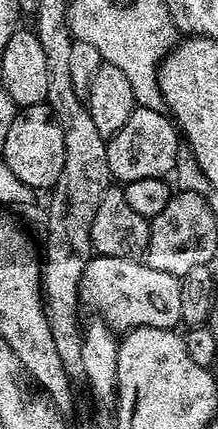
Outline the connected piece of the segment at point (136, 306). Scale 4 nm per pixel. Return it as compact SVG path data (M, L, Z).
M113 256L92 257L83 273L81 288L86 297L87 294L91 297L91 302L97 309L107 313L105 321L116 332L136 330L142 326L170 330L183 322L182 281L169 272L161 272L157 268L148 266L143 260Z

